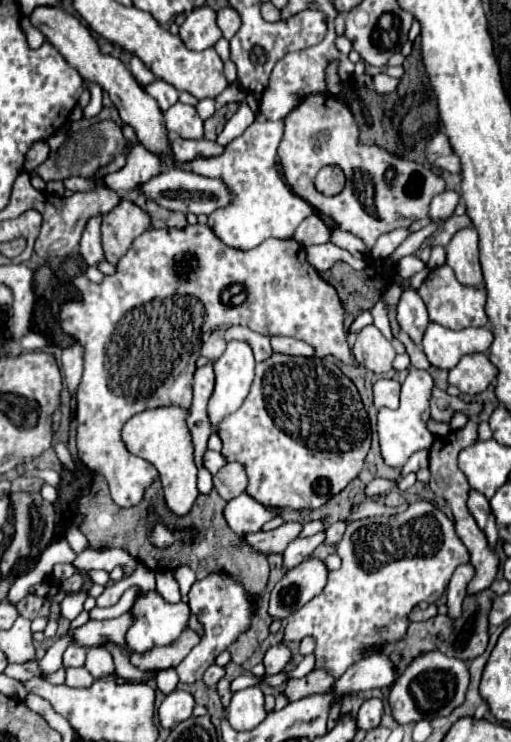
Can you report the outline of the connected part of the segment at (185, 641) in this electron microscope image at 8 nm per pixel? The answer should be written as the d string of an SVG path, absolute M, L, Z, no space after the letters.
M189 626L181 632L181 636L177 640L173 640L167 646L159 646L153 650L147 650L145 654L129 654L129 662L133 666L137 666L139 670L145 672L159 672L159 670L167 670L167 668L175 668L189 652L193 646L199 644L199 636L197 632L193 632Z

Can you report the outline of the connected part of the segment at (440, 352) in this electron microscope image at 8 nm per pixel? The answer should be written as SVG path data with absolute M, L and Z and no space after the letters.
M429 322L425 338L423 338L423 352L427 360L435 368L451 370L461 356L473 352L485 352L491 346L491 330L489 328L463 328L463 330L449 330L441 324Z

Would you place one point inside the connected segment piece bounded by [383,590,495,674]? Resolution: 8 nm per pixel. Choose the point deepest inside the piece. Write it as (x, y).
(465, 637)

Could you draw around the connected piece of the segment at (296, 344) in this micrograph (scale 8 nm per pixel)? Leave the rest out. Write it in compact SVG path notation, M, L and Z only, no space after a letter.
M275 336L271 338L271 346L275 352L279 354L291 354L291 356L305 356L311 358L313 356L313 348L307 342L295 340L295 338L283 338L283 336Z

